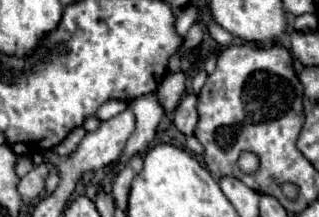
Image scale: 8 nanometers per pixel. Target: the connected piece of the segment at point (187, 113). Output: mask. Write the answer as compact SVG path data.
M187 94L179 102L177 110L173 112L173 122L175 122L175 126L177 126L177 130L181 134L193 136L197 120L199 120L199 114L197 114L197 96L195 94Z

